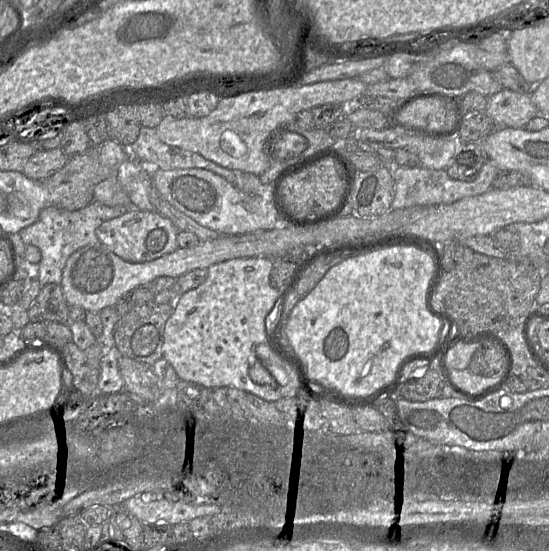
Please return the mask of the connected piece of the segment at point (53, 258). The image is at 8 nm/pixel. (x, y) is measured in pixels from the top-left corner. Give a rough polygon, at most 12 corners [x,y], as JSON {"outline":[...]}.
{"outline":[[94,200],[45,206],[19,232],[41,251],[41,286],[60,284],[69,256],[101,243],[97,227],[125,212]]}

